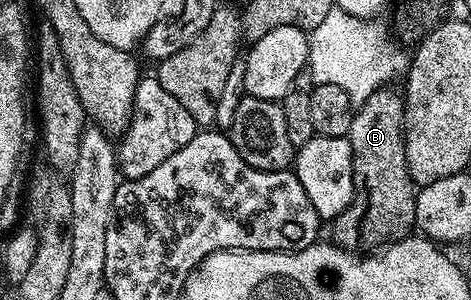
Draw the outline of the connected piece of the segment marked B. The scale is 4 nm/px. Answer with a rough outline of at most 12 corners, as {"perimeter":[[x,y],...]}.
{"perimeter":[[377,89],[354,110],[354,198],[333,244],[411,236],[416,186],[406,102]]}

